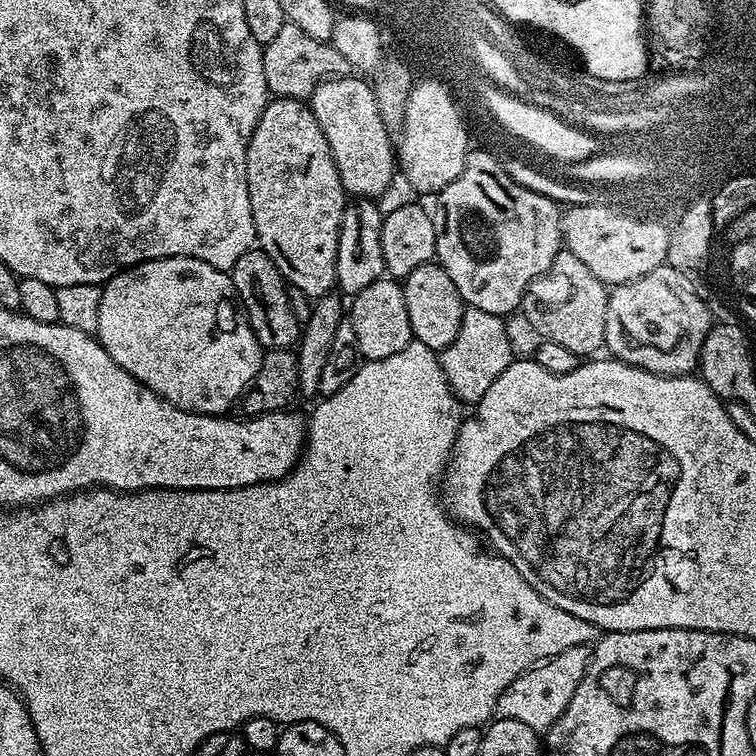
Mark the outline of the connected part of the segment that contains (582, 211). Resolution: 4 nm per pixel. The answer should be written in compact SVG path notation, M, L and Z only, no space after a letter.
M607 203L582 206L573 204L560 214L560 239L563 247L574 254L605 286L625 284L642 274L650 274L669 259L669 231L656 218L643 220L607 208Z

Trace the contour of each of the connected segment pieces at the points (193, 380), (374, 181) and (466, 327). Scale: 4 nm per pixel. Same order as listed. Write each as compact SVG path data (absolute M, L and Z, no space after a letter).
M171 256L161 260L148 260L144 264L136 264L133 268L126 268L113 276L107 284L100 288L98 324L94 335L106 350L106 354L110 354L110 358L114 358L114 362L118 362L118 366L122 366L122 370L126 370L126 374L130 374L135 380L142 382L142 386L149 388L158 398L170 402L170 406L178 406L183 412L197 412L203 416L225 415L229 411L228 407L247 388L249 391L253 387L264 357L258 338L254 334L254 330L248 325L247 315L238 307L236 287L232 284L231 275L202 262L198 258L190 258L189 256Z
M356 74L324 80L313 90L310 107L322 134L326 134L326 142L330 142L330 154L345 193L352 198L380 198L391 186L392 175L397 175L398 161L379 114L373 85L364 80Z
M465 307L462 314L462 326L458 326L458 338L450 342L444 351L439 353L440 365L450 382L452 391L459 398L461 405L475 406L494 386L494 378L506 370L514 359L512 340L508 337L508 328L505 317L486 314L486 310Z

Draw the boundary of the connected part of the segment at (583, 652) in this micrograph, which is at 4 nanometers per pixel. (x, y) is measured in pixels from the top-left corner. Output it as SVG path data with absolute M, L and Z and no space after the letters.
M587 644L570 646L570 650L562 650L562 654L552 656L543 664L537 664L523 672L502 694L496 703L495 715L501 720L513 720L530 726L538 734L547 733L549 728L562 718L562 710L570 706L570 698L574 698L574 690L578 690L578 682L586 674L592 661L592 648Z

